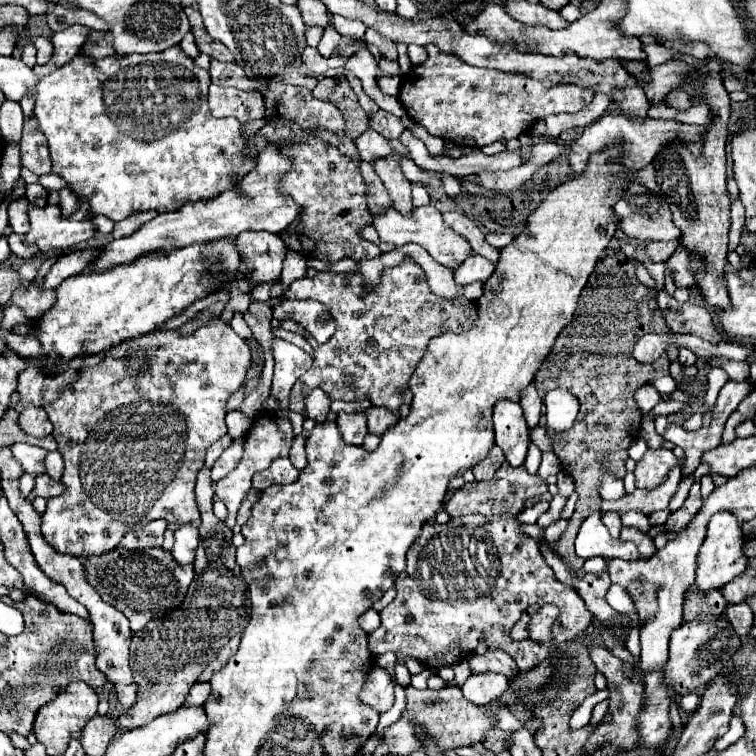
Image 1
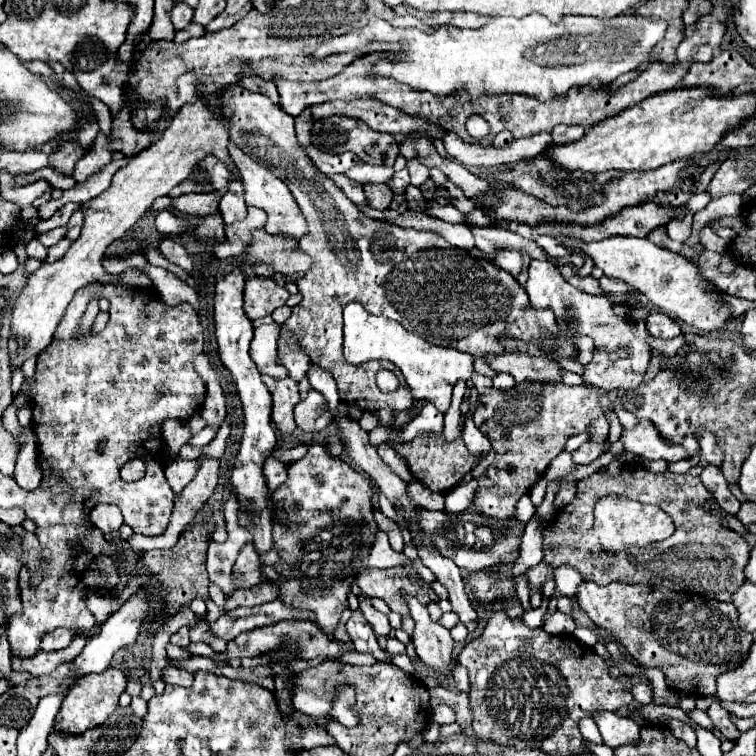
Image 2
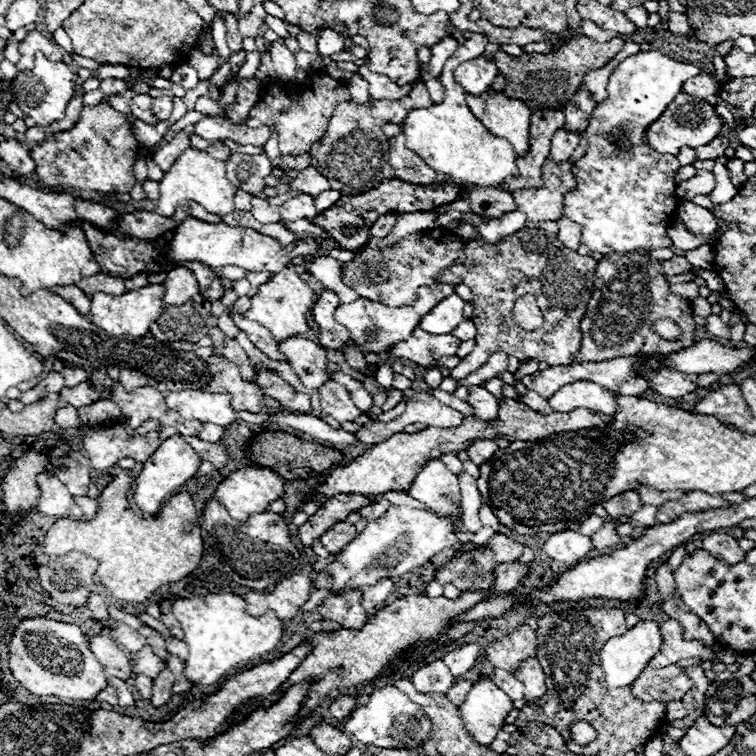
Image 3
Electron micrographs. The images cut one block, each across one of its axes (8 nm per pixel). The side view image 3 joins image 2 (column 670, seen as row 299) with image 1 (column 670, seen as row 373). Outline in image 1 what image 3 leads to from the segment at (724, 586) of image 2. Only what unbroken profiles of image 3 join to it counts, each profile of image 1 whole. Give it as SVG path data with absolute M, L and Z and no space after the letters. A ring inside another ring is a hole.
M648 448L646 454L642 456L640 462L636 462L636 470L634 470L634 476L636 476L636 488L646 488L646 490L652 490L652 488L658 488L668 472L676 466L676 456L672 454L672 450L652 450Z

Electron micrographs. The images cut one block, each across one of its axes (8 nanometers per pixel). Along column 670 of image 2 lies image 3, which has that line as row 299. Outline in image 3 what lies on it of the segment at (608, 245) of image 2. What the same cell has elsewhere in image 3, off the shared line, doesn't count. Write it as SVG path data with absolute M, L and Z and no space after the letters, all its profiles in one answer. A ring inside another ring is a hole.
M288 262L284 270L280 270L280 274L274 274L272 280L268 280L258 288L258 294L252 296L252 306L244 316L268 328L278 342L284 342L286 338L292 338L292 336L304 336L310 330L306 316L312 310L316 300L318 296L314 294L314 290L308 286L308 282L298 278L294 264Z

